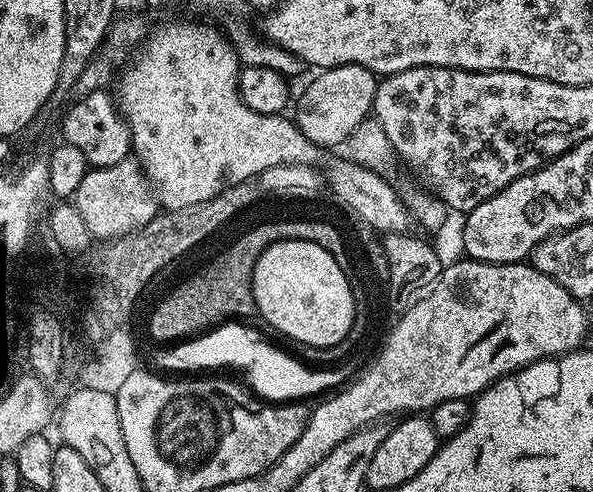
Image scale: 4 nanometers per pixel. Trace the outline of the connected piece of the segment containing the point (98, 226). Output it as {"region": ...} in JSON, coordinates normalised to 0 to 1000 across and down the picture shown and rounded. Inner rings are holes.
{"region":[[[226,321],[206,325],[197,337],[153,341],[126,388],[123,413],[137,443],[143,443],[143,459],[150,459],[155,482],[167,492],[233,472],[265,437],[265,400],[255,370]]]}

